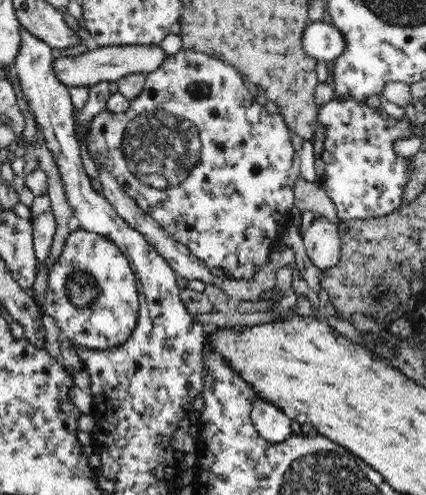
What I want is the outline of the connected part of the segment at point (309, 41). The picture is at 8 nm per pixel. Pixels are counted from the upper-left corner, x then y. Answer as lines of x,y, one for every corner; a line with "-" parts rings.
309,21
301,35
301,46
308,56
327,62
345,51
345,37
333,24

